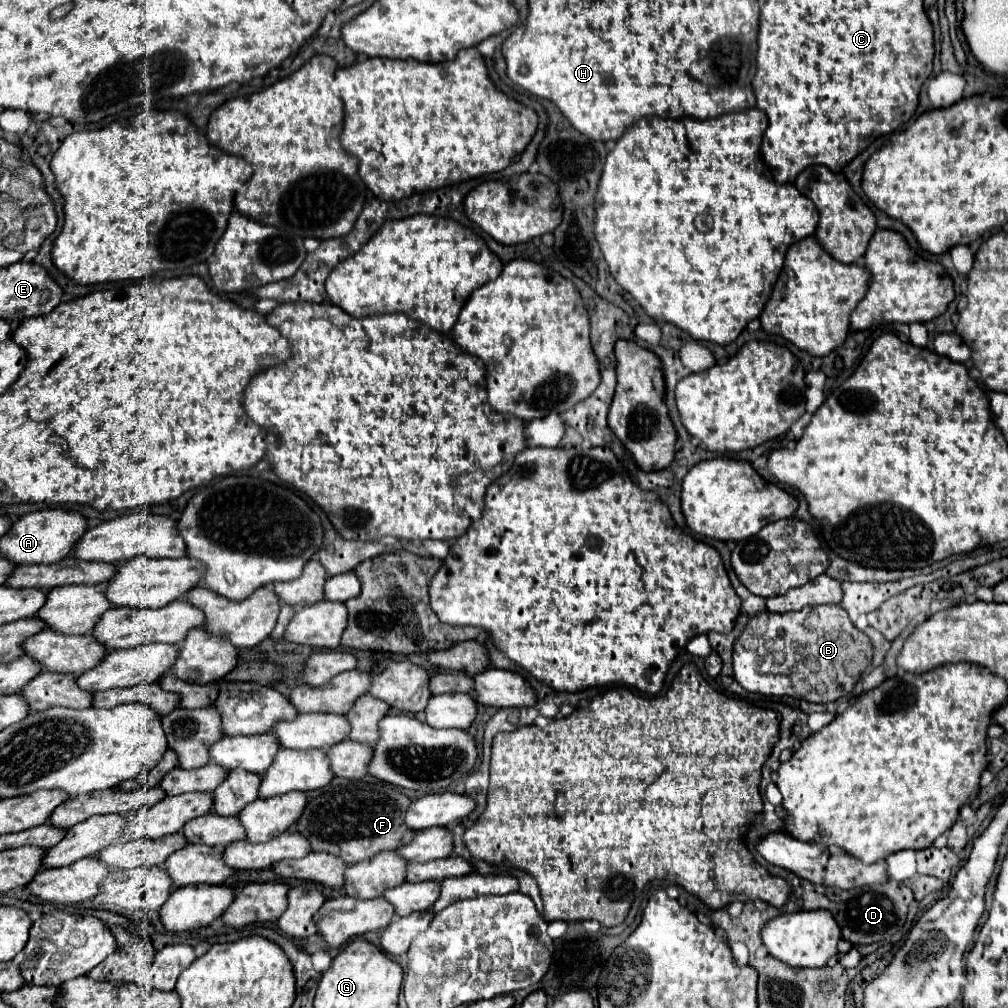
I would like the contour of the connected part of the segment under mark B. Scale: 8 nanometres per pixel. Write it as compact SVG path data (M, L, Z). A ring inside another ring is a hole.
M838 604L826 606L806 606L798 612L760 612L750 618L746 630L734 644L734 678L748 692L764 694L764 696L792 696L808 702L834 702L840 696L852 692L862 672L872 662L872 642L870 638L858 630L844 608Z

